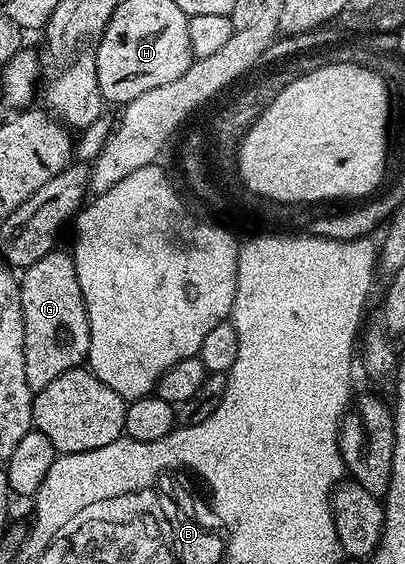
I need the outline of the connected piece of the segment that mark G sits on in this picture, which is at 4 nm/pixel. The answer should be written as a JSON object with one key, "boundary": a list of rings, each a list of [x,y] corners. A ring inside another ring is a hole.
{"boundary":[[[54,251],[43,255],[43,259],[39,259],[39,263],[31,263],[31,267],[20,274],[19,280],[21,283],[21,302],[23,303],[23,331],[25,332],[23,335],[23,367],[27,371],[29,388],[36,391],[47,387],[47,383],[51,383],[51,379],[59,379],[59,375],[86,364],[89,356],[89,316],[83,299],[83,291],[79,287],[75,263],[68,252],[60,253],[60,251]]]}

